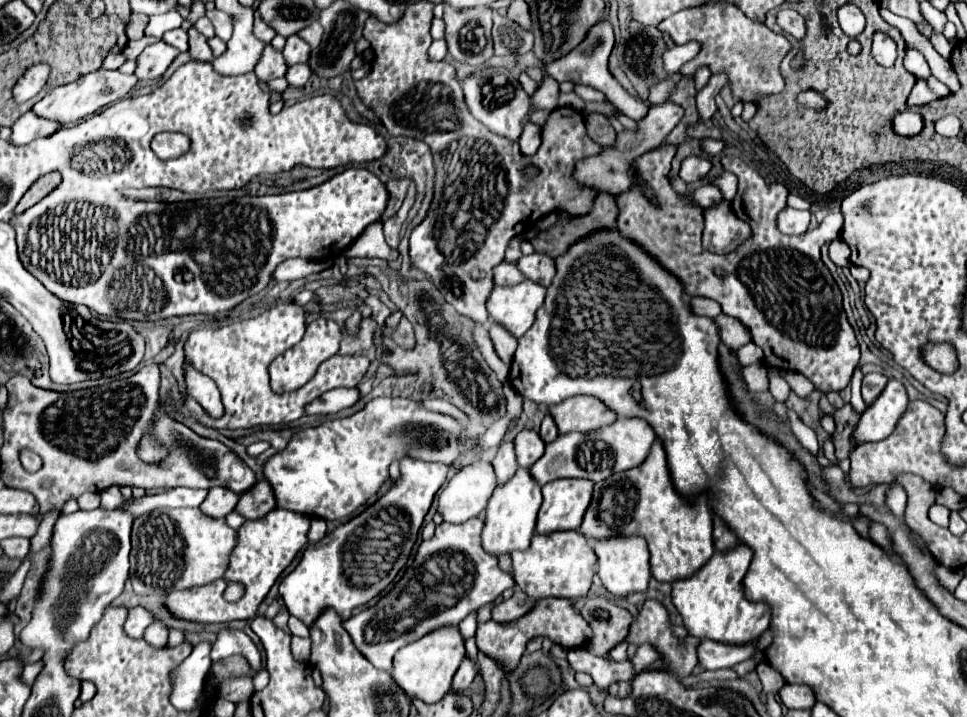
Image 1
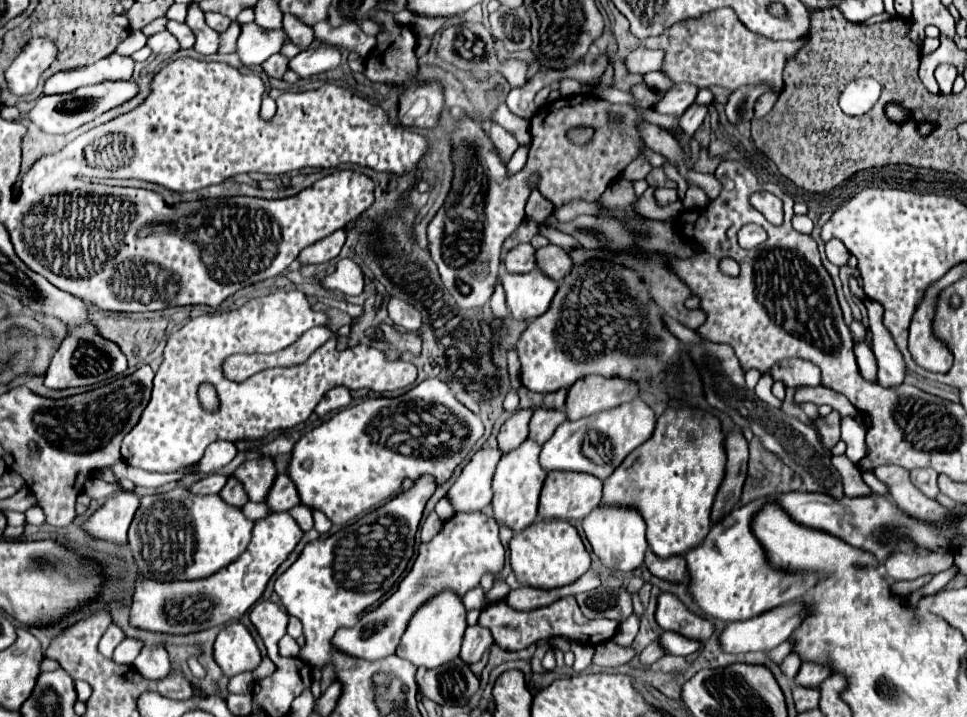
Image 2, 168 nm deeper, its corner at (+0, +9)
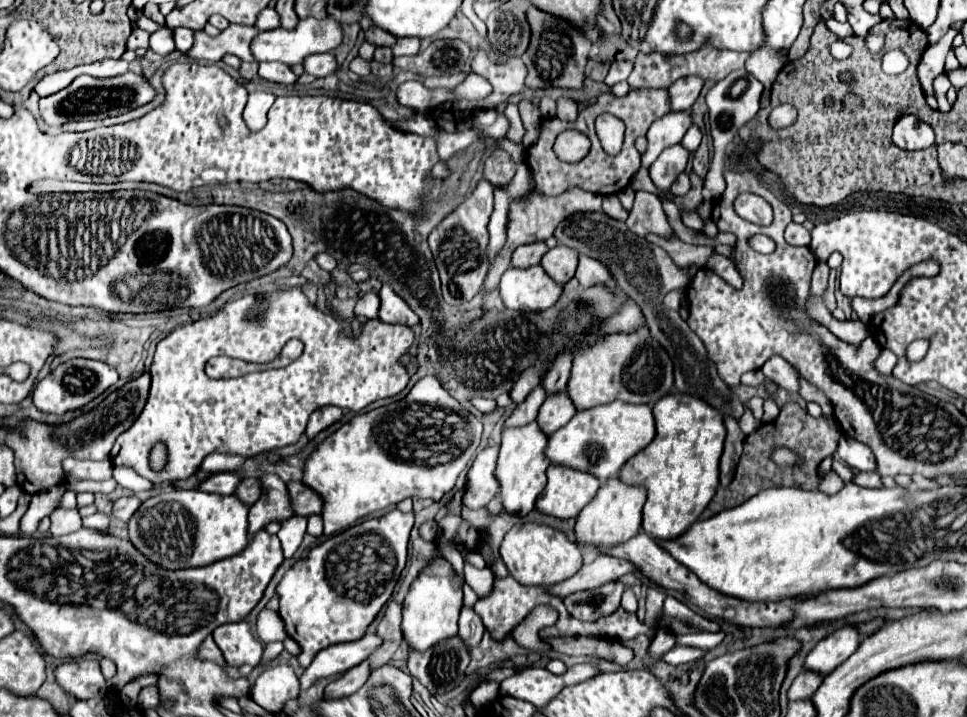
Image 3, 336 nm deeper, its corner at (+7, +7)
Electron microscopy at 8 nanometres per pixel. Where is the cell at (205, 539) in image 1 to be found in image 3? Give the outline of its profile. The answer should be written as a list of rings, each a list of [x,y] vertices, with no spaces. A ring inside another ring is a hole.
[[[165,489],[147,499],[129,521],[129,541],[153,563],[165,569],[189,569],[215,563],[219,559],[241,553],[247,545],[247,515],[249,505],[243,505],[235,495],[215,495],[203,491]]]

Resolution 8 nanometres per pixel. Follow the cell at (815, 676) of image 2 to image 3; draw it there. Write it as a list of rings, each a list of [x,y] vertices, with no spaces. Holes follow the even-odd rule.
[[[845,623],[837,627],[829,637],[817,643],[817,647],[807,655],[805,669],[817,671],[821,675],[831,673],[835,667],[839,667],[855,649],[859,647],[859,631],[855,625]]]

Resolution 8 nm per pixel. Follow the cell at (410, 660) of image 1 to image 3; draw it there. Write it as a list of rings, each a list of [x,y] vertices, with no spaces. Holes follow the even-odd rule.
[[[443,557],[433,559],[413,581],[403,601],[403,635],[407,643],[417,651],[427,651],[431,645],[457,635],[457,619],[463,607],[463,579],[455,573],[449,561]]]

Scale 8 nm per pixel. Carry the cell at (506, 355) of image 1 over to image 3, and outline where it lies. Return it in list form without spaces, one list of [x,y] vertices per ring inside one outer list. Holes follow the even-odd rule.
[[[495,189],[495,211],[489,221],[489,259],[493,261],[497,251],[505,243],[505,223],[507,223],[507,193]]]

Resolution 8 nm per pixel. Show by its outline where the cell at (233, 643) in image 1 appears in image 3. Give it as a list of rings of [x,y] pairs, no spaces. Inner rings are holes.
[[[247,621],[225,623],[213,631],[217,647],[223,651],[227,665],[259,665],[263,655],[263,645],[253,637],[251,625]]]

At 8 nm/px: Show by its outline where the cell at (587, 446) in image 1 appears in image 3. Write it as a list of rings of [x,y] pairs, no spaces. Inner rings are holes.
[[[613,401],[607,405],[597,405],[585,411],[577,411],[575,417],[557,429],[547,443],[547,457],[555,465],[565,465],[571,469],[593,473],[601,483],[615,477],[619,469],[655,437],[655,421],[649,405],[631,405],[623,401]]]

